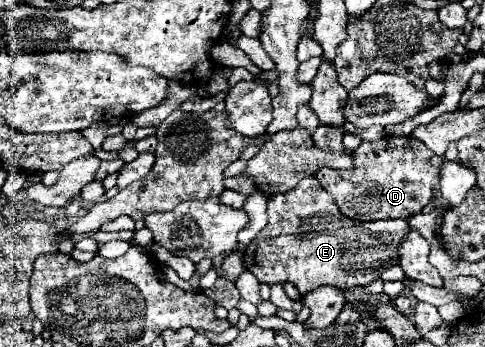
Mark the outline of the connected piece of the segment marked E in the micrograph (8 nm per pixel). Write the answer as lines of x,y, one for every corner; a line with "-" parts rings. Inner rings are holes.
306,177
298,183
296,189
288,193
278,193
268,197
268,225
258,233
256,239
244,249
244,265
252,271
258,281
274,285
274,283
292,283
302,295
314,291
322,285
334,285
340,289
348,289
354,285
368,285
380,277
380,273
398,263
398,249
402,239
406,239
408,219
388,219
388,221
368,221
360,223
348,219
340,213
336,201
316,177

